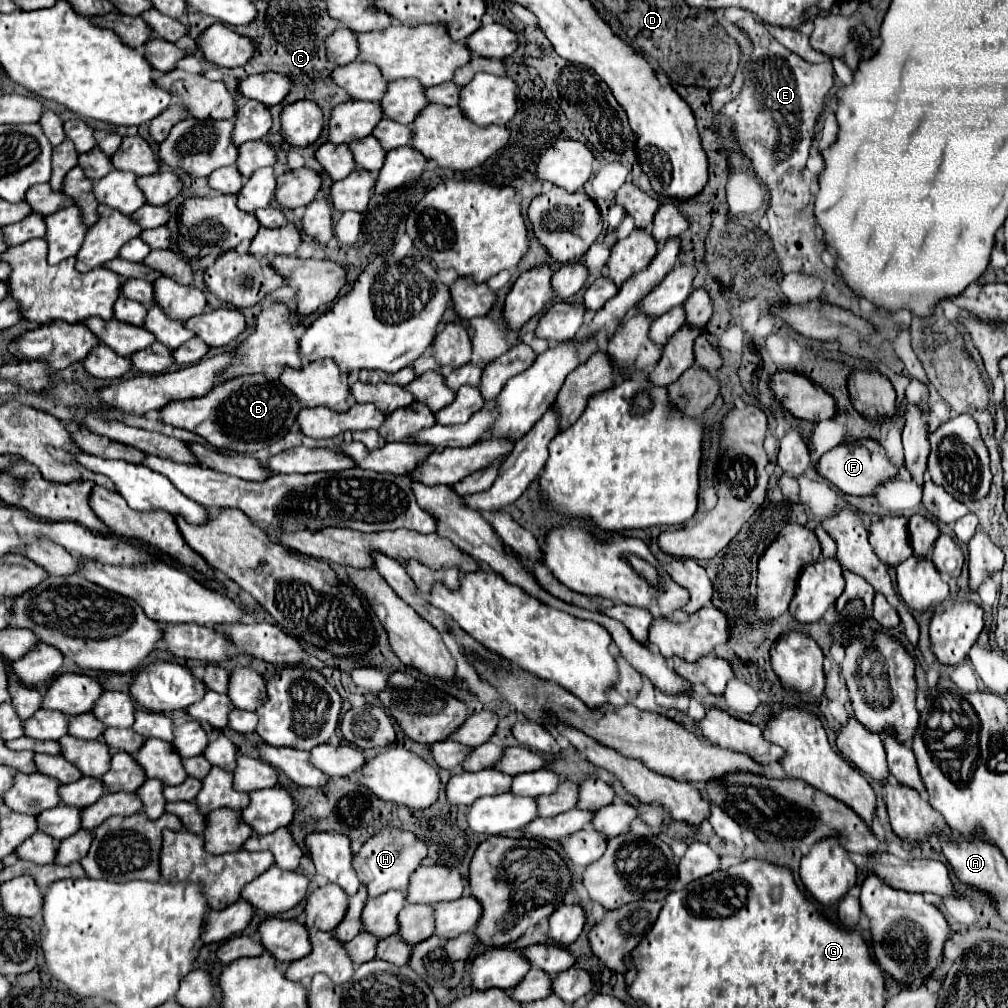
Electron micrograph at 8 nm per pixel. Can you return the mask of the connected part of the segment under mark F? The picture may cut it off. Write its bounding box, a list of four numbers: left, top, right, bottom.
[816,440,898,496]

